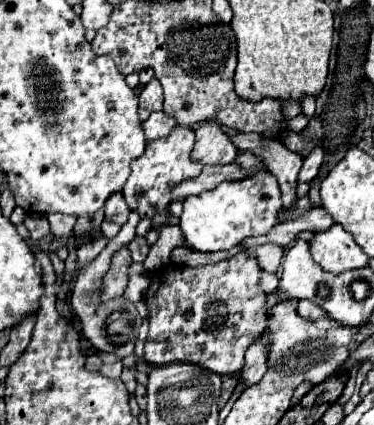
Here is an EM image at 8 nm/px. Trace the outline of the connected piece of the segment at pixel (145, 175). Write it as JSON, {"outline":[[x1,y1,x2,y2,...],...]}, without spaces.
{"outline":[[175,127,171,135,163,139,149,141,145,147,145,153,137,157,131,163,131,175,123,187,123,197,131,209,135,209,141,217,151,217,155,209,163,211,171,203,171,187,195,177,201,173,201,165,195,165,191,161,191,149,193,149,193,131,185,127]]}

